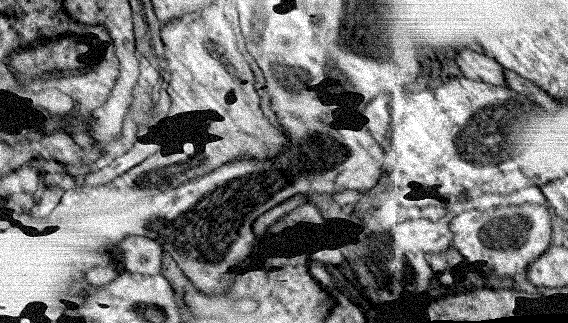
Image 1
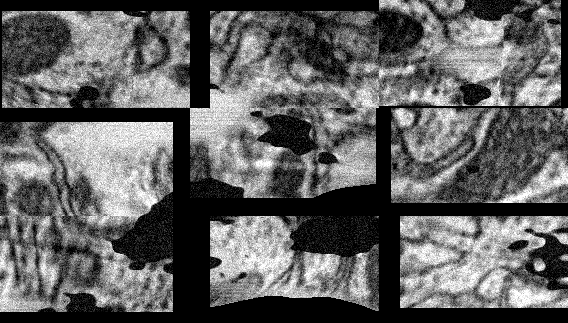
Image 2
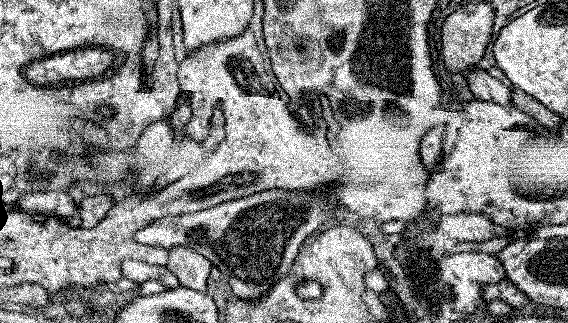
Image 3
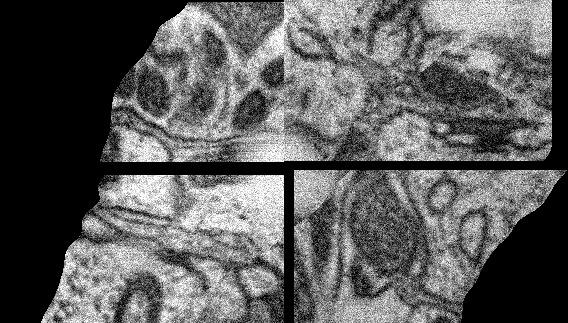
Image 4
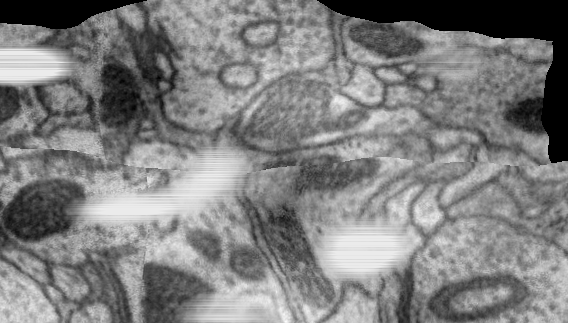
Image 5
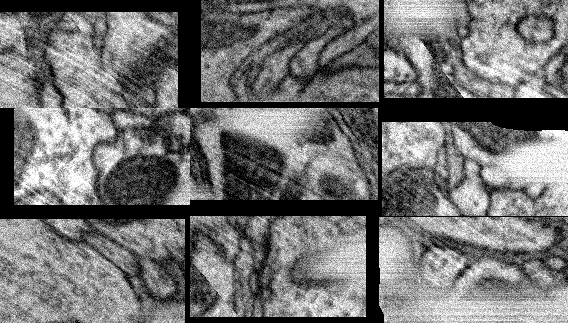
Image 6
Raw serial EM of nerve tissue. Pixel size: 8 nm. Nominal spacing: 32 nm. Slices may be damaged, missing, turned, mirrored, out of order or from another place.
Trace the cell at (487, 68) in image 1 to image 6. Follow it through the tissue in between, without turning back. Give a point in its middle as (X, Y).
(161, 286)

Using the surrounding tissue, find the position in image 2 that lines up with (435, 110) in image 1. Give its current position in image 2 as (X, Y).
(91, 62)

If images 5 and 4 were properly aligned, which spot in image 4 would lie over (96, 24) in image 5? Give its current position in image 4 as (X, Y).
(533, 98)

